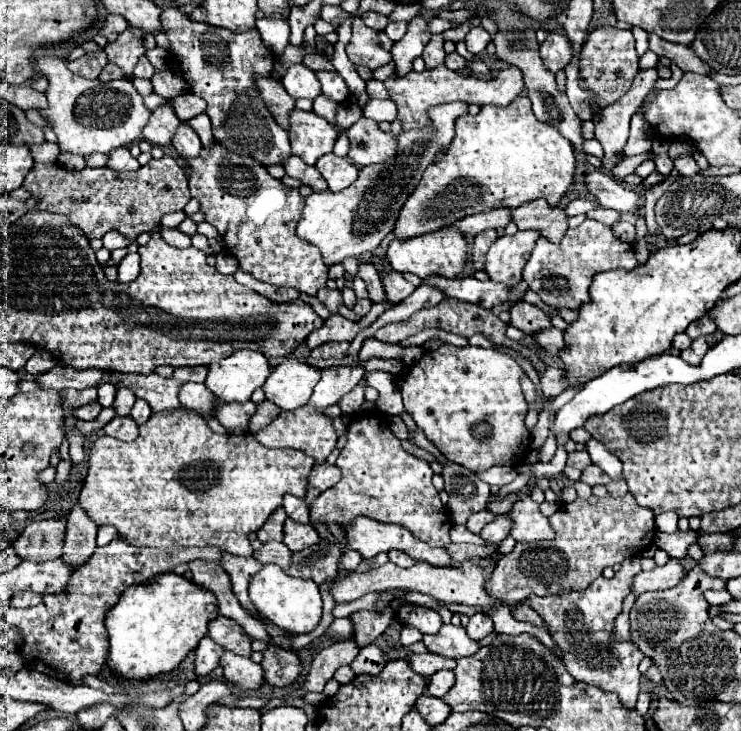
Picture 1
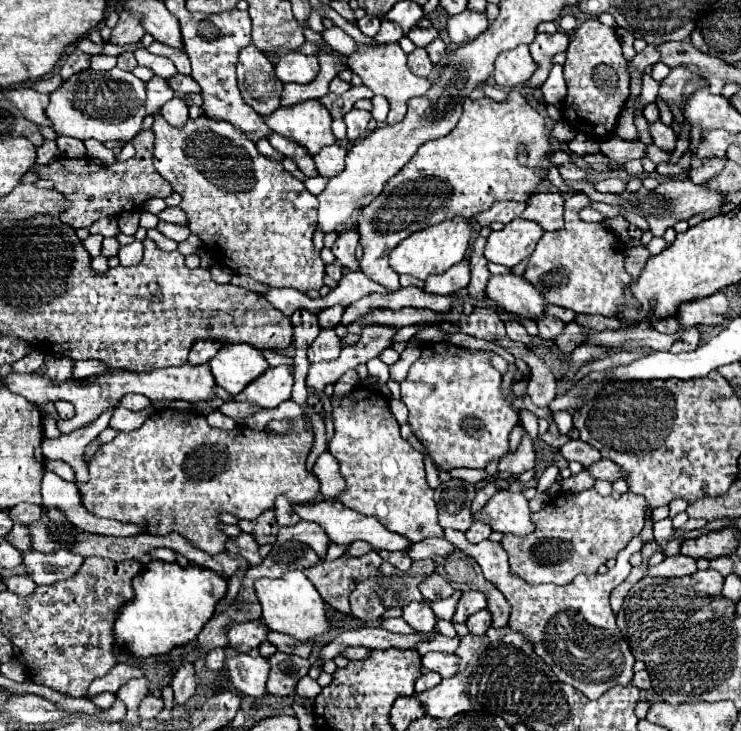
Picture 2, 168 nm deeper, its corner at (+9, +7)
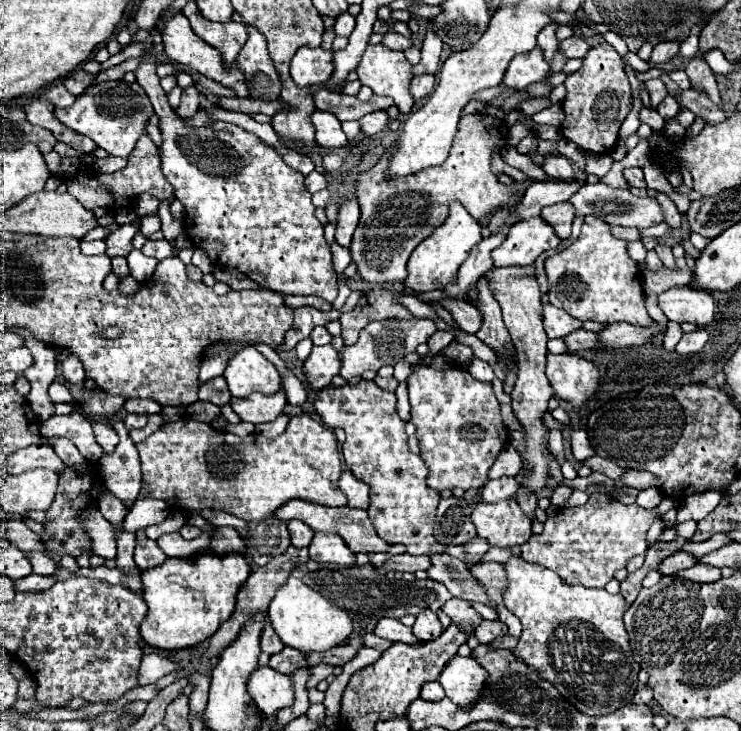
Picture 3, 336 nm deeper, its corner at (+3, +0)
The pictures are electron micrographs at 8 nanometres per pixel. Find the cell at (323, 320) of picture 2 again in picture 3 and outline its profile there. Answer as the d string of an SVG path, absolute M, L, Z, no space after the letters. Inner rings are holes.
M315 327L313 331L311 331L311 341L313 341L313 345L327 345L327 343L331 343L331 333L325 329L325 327Z

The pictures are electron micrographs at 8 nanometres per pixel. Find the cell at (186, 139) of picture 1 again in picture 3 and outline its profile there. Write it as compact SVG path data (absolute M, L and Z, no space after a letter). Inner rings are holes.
M193 85L183 91L181 103L177 107L177 117L191 119L191 115L195 115L195 111L199 111L199 89Z

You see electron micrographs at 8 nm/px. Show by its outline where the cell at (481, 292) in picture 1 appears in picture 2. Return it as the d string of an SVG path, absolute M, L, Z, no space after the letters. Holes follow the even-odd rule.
M515 274L491 276L487 284L487 298L493 304L501 304L507 312L519 314L527 320L543 318L549 306L545 296L533 284Z

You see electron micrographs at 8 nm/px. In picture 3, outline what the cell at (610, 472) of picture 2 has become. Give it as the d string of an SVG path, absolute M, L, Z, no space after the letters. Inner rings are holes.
M623 471L621 485L635 487L635 489L647 489L647 487L659 487L659 481L647 471Z

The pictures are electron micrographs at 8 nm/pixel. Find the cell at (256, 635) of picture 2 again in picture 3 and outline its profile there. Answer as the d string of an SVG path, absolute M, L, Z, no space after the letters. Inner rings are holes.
M265 621L263 633L261 633L261 651L265 653L279 653L285 645L281 643L281 639L277 637L275 629L271 627L271 621Z

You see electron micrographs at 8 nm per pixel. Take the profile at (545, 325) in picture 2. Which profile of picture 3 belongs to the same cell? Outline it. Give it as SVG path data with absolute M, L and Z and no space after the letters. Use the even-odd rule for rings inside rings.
M579 329L579 331L573 331L571 335L565 335L563 341L567 345L567 351L571 351L571 353L597 347L597 335L591 331L585 331L585 329Z

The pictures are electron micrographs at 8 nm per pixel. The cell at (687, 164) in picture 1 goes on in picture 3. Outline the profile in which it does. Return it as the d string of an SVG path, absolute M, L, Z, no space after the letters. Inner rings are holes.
M643 107L639 119L641 119L643 123L647 123L647 125L653 129L653 133L661 133L663 127L665 127L665 119L663 119L655 109L647 109L647 107Z

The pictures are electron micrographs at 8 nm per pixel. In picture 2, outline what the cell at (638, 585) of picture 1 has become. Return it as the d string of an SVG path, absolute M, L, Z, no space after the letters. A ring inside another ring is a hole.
M665 556L665 560L655 566L655 568L649 568L647 574L651 576L665 576L665 578L671 578L671 576L689 576L689 574L695 574L697 572L697 562L695 558L689 558L689 556Z

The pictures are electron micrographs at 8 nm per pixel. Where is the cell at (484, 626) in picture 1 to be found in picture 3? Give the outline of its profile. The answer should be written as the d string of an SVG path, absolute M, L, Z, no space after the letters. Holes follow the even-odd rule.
M485 619L477 629L475 629L475 637L479 639L479 643L491 643L495 637L501 637L507 633L507 625L499 619L489 621Z

